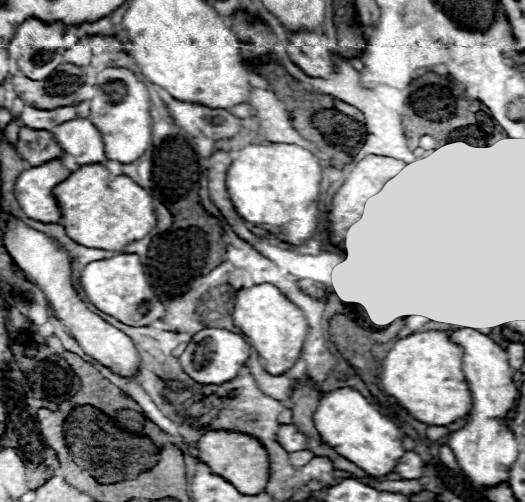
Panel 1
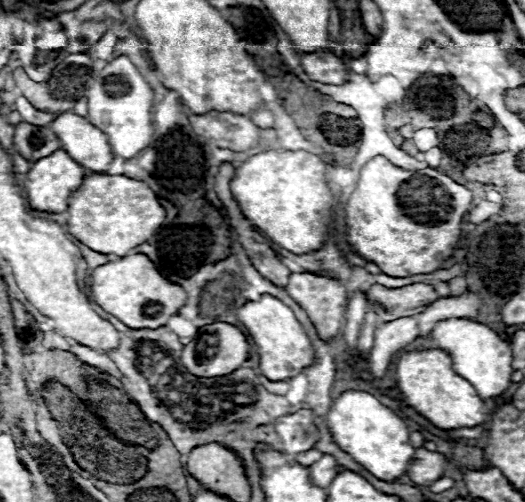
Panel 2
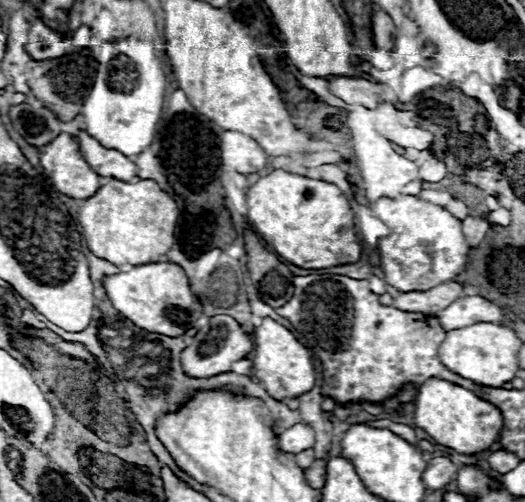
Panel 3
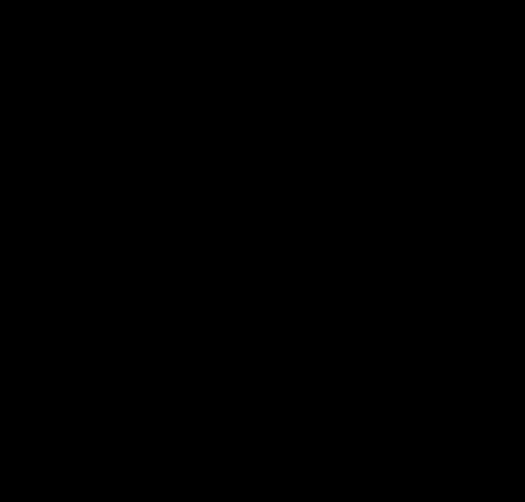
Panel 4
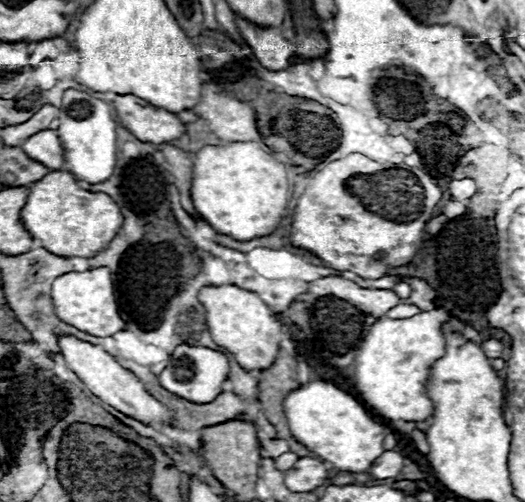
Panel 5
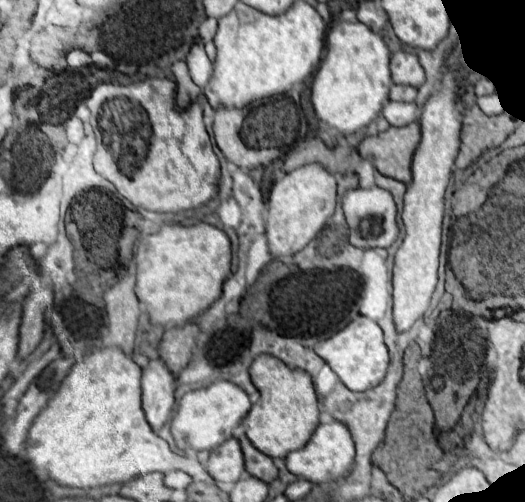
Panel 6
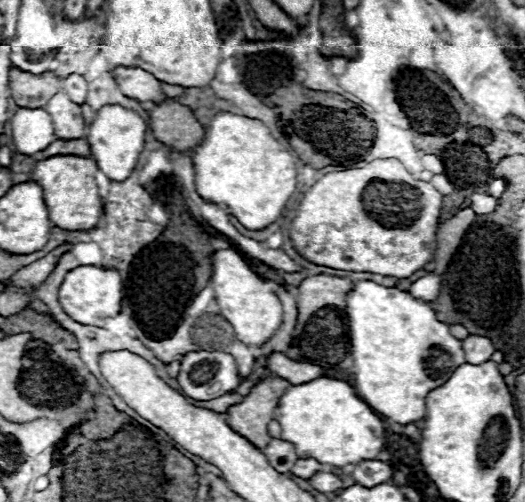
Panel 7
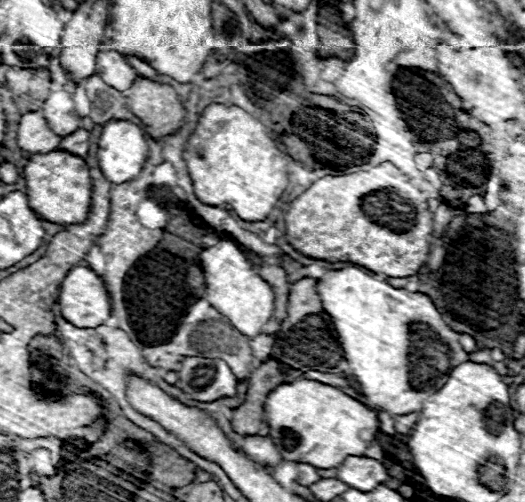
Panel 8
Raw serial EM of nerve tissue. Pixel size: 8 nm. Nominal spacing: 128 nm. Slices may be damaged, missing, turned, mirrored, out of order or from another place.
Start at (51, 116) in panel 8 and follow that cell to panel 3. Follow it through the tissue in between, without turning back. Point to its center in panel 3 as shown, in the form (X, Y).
(110, 164)

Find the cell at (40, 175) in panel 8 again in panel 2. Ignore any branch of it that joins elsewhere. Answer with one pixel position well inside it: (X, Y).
(113, 214)

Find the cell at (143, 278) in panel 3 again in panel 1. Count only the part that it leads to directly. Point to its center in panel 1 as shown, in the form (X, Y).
(119, 288)

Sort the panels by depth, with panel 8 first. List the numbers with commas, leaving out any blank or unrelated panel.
8, 7, 6, 5, 1, 2, 3

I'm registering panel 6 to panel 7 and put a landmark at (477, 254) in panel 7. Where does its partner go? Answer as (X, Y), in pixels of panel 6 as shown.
(137, 41)

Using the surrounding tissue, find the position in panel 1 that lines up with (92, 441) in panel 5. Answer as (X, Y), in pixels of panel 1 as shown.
(105, 427)

